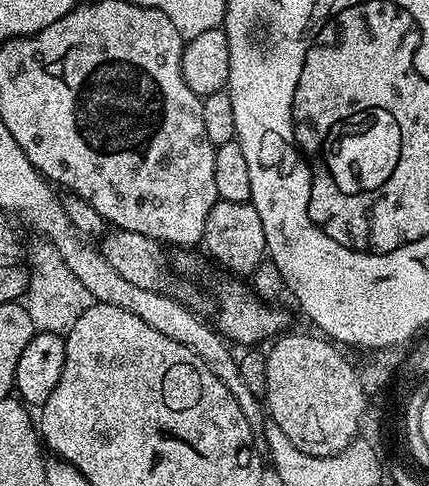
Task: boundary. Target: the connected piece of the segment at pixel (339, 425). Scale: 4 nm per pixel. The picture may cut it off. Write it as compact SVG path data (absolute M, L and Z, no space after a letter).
M281 334L272 341L273 349L268 349L267 382L265 383L264 407L272 427L278 428L292 447L303 454L312 456L334 456L353 443L361 428L361 420L366 412L361 409L361 393L358 391L362 377L357 375L353 364L344 356L342 349L334 341L321 334L313 336L289 336Z

